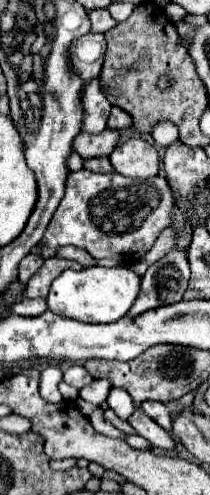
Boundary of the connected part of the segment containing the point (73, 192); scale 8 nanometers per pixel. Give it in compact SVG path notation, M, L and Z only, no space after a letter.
M88 170L72 172L66 182L66 194L44 232L42 256L52 258L60 246L72 244L72 246L84 248L94 258L114 258L120 262L134 264L154 246L158 234L170 226L172 206L174 206L174 200L162 176L132 180L118 172L110 172L110 174L98 174L98 172L88 172Z

